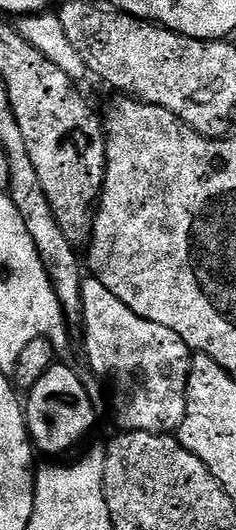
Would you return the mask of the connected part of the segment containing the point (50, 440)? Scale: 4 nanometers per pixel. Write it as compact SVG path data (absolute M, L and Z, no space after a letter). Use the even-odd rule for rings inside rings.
M61 361L54 362L39 382L27 393L24 404L25 423L29 427L29 437L34 448L41 451L45 457L65 457L68 451L73 451L89 435L93 422L97 419L97 411L89 400L89 391L85 383L69 367L64 367Z

